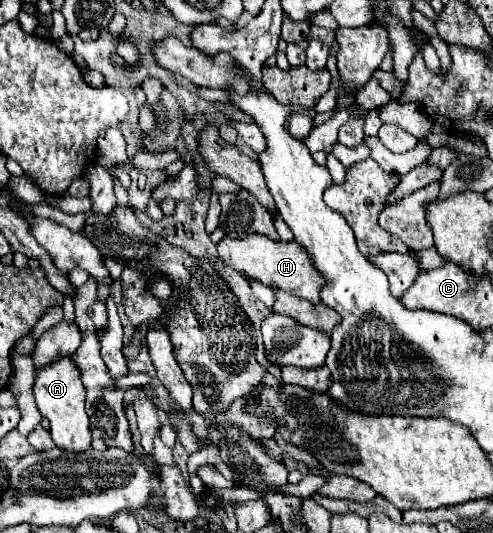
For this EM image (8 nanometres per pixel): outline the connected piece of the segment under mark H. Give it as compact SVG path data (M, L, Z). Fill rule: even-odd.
M250 234L242 240L224 236L218 244L218 256L226 266L236 270L248 280L262 282L270 288L286 290L298 298L310 300L314 304L320 302L320 286L322 276L316 272L316 268L310 264L310 256L304 252L302 246L296 242L274 242L262 234Z

